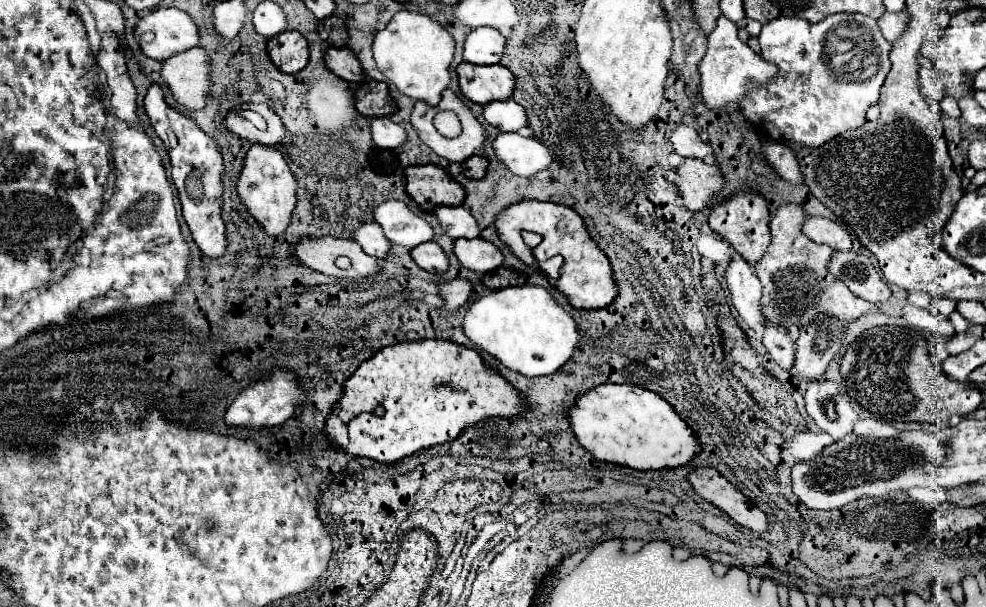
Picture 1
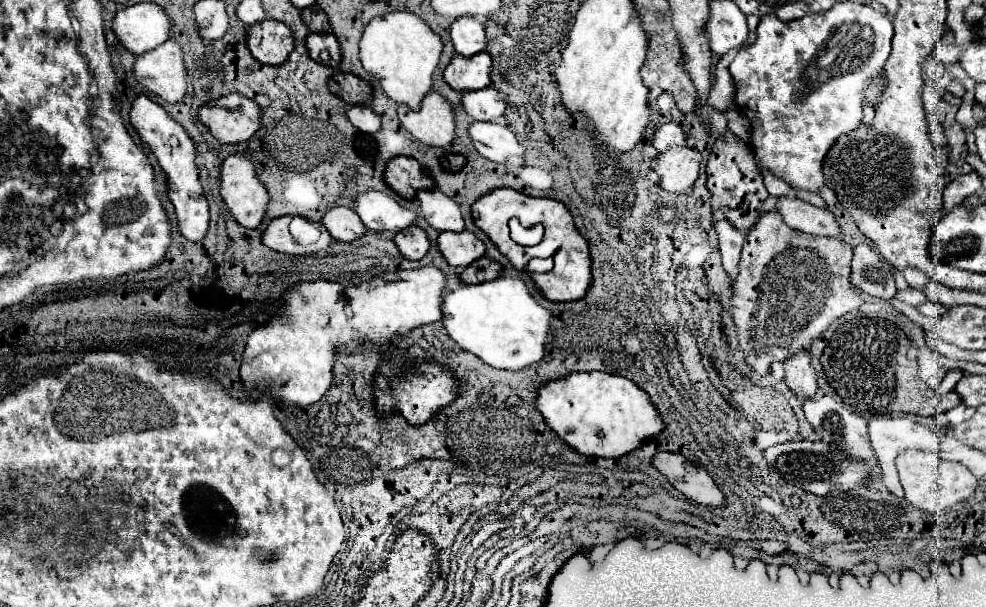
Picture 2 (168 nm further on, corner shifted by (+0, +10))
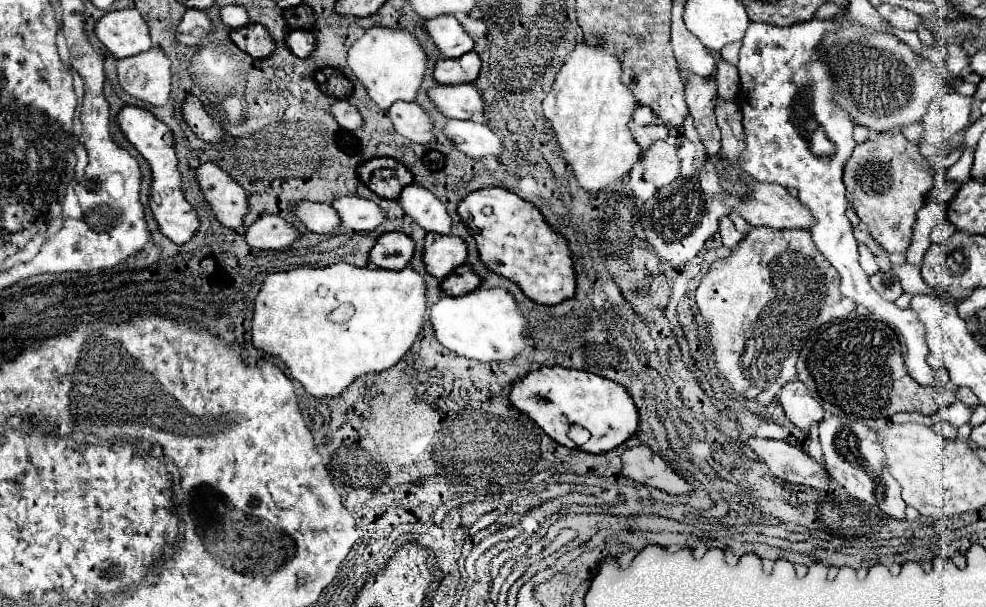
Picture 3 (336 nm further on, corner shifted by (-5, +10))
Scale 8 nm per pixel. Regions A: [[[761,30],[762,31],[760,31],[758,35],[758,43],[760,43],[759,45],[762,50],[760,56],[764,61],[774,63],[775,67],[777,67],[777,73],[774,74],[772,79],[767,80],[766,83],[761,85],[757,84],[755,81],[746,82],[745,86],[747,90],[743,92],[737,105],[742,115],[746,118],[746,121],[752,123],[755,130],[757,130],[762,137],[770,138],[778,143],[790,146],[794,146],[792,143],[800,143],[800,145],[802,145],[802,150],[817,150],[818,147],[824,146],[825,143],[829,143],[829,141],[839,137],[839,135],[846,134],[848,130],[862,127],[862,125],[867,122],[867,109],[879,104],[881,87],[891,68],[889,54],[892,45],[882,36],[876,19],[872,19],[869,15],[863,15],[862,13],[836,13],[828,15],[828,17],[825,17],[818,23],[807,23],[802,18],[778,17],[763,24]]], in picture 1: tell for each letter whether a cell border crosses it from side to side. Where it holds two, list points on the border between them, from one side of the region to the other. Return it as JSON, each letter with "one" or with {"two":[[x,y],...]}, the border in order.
{"A":"one"}

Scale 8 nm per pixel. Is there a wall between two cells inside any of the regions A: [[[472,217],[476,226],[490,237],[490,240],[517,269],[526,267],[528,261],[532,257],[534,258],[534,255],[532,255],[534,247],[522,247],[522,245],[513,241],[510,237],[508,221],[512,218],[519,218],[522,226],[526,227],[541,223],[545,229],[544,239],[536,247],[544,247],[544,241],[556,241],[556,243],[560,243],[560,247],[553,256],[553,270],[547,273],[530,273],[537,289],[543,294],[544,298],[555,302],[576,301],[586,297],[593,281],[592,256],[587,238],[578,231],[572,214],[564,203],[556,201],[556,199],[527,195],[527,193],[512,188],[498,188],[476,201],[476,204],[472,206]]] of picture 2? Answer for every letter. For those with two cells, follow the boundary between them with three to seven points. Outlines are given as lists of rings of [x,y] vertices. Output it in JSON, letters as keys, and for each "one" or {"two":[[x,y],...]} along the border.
{"A":"one"}

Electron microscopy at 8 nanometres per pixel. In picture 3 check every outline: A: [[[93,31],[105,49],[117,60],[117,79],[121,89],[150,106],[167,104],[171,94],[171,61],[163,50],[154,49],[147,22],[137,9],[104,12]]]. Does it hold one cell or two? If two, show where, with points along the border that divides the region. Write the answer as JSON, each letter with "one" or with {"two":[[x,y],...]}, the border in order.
{"A":{"two":[[152,48],[131,56],[124,56],[118,60]]}}

